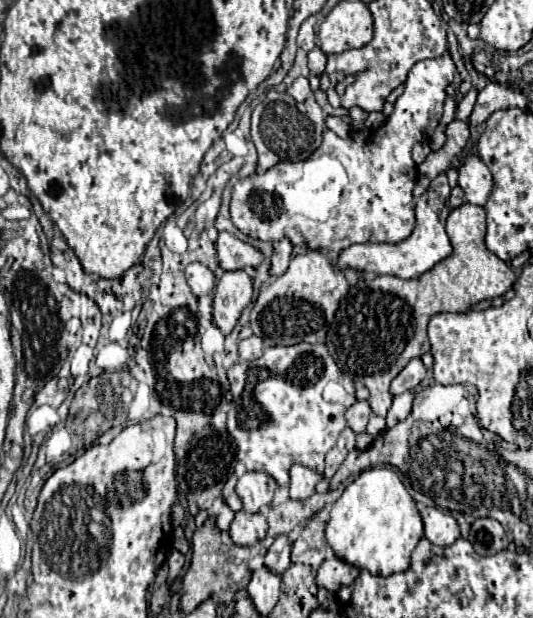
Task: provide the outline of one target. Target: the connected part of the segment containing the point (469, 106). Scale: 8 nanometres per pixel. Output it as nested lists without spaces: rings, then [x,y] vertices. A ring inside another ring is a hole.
[[[471,89],[471,91],[459,101],[459,105],[457,105],[457,109],[455,109],[455,119],[467,121],[467,117],[469,117],[471,111],[473,111],[475,99],[477,99],[477,89]]]

